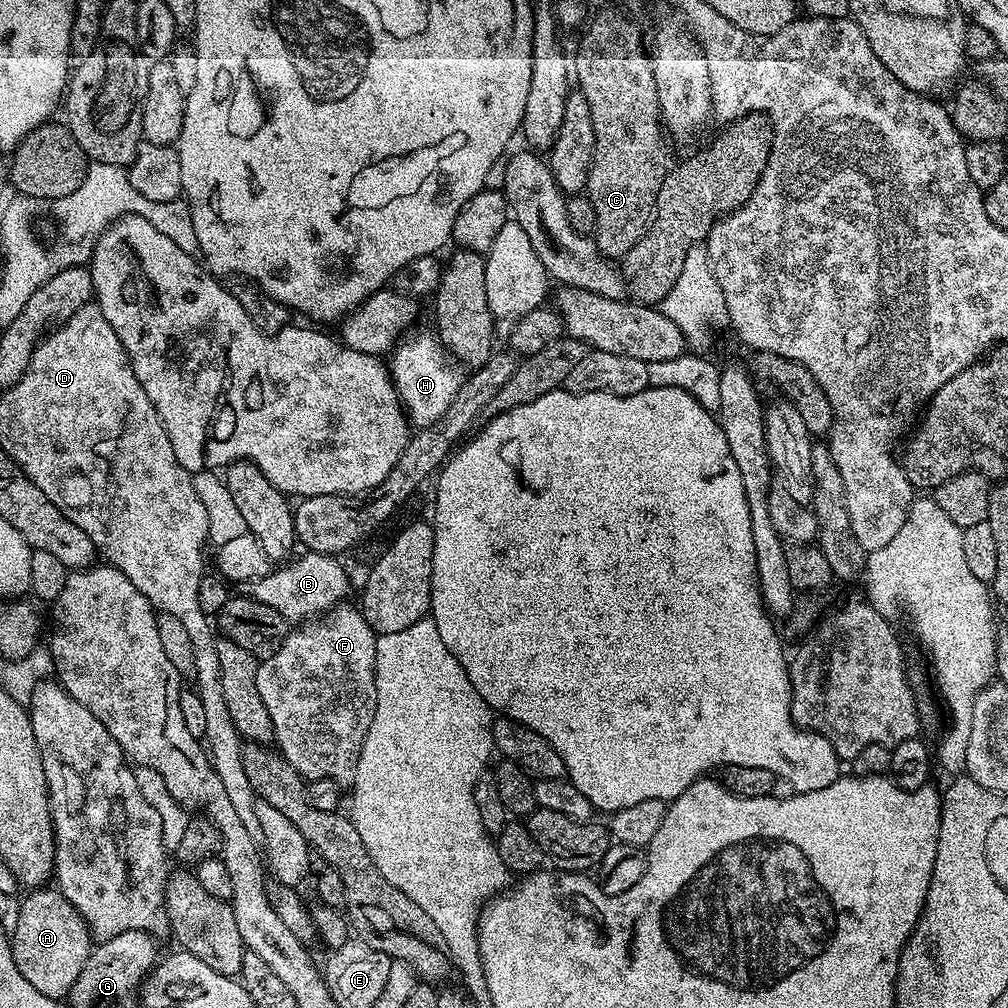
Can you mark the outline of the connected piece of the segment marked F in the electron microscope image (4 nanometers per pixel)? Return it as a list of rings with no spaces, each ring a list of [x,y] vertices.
[[[345,602],[327,612],[326,618],[313,618],[289,631],[274,654],[263,657],[256,665],[258,694],[266,702],[272,719],[272,735],[281,756],[295,766],[296,771],[318,774],[323,770],[322,758],[328,752],[348,752],[344,744],[356,744],[360,732],[370,730],[376,705],[376,637],[359,607]]]

